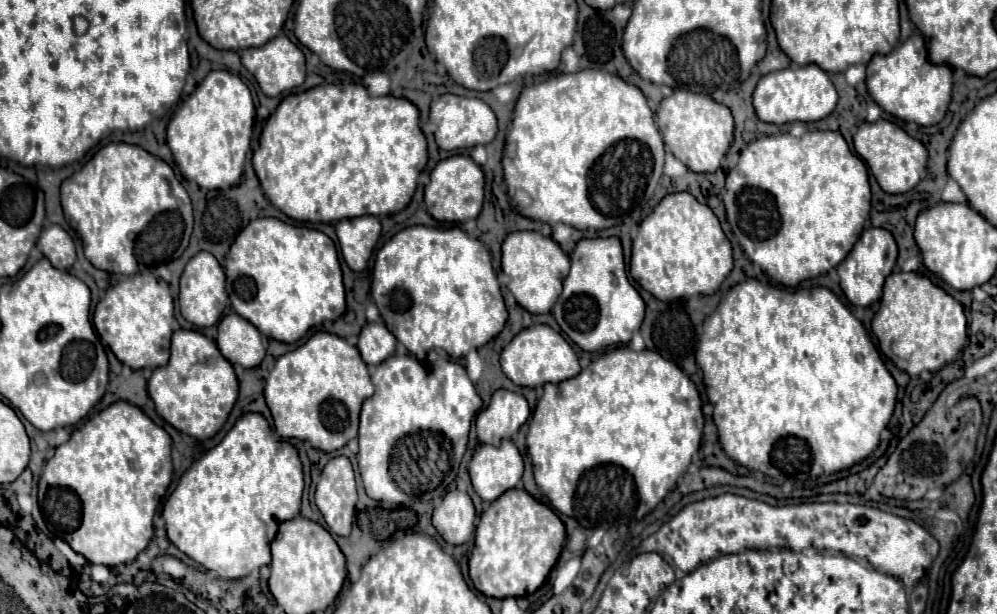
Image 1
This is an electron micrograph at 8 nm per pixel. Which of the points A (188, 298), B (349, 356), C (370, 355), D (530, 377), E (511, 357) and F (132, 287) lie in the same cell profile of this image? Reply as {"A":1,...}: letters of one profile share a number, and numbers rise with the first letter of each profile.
{"A":1,"B":2,"C":3,"D":4,"E":4,"F":5}

